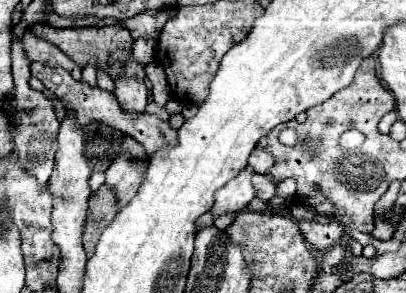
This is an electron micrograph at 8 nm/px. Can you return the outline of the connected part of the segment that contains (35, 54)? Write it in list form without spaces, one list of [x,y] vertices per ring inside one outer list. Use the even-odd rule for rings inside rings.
[[[31,29],[25,31],[23,45],[25,45],[25,53],[27,53],[29,61],[39,61],[39,63],[45,63],[51,67],[63,67],[75,79],[81,79],[81,69],[69,57],[65,57],[65,53],[61,53],[61,49],[57,49],[53,43],[47,43],[45,39],[33,35]]]

